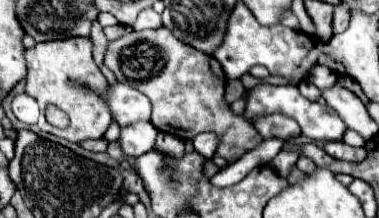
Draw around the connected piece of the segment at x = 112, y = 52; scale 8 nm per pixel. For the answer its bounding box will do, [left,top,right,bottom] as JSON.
[105,27,263,161]

